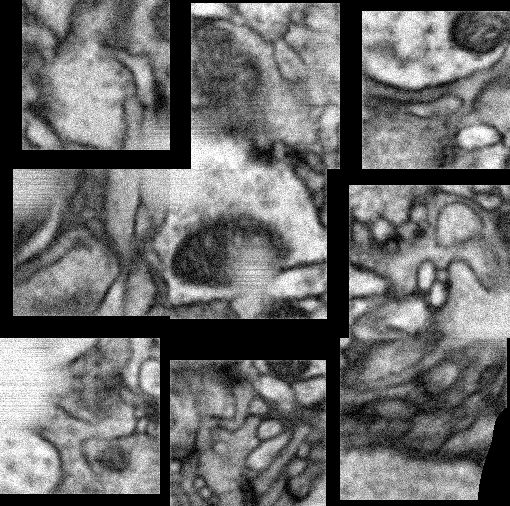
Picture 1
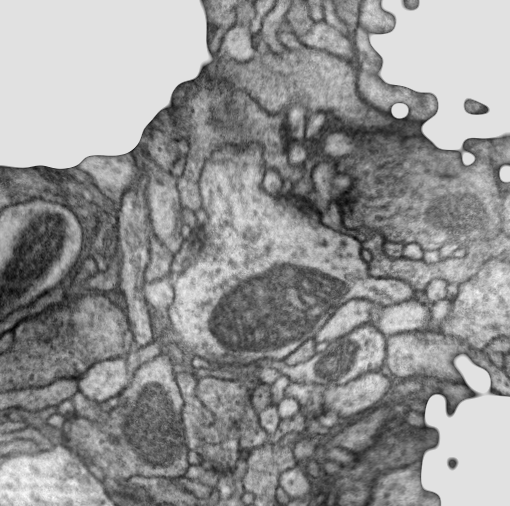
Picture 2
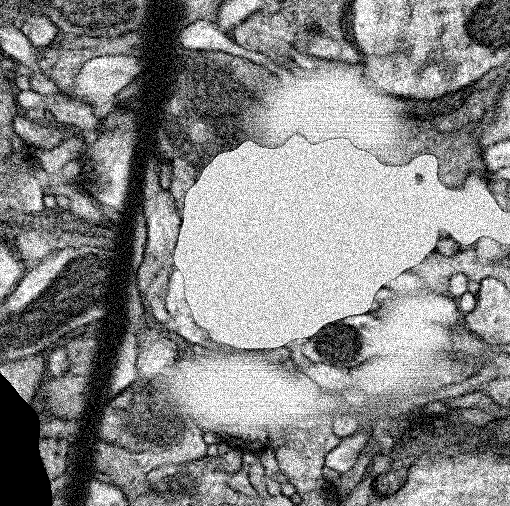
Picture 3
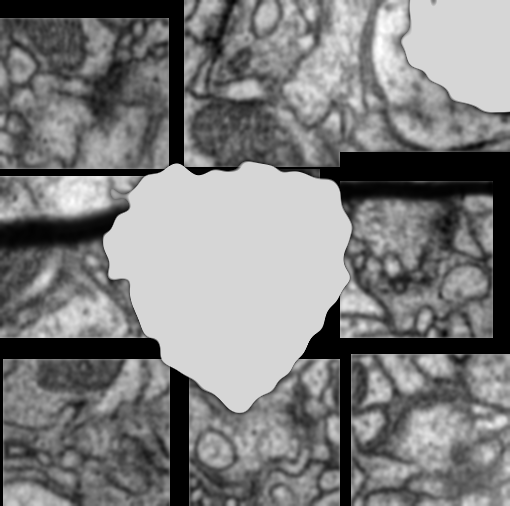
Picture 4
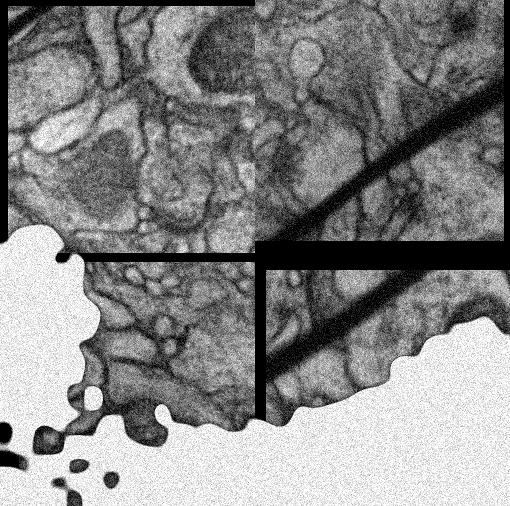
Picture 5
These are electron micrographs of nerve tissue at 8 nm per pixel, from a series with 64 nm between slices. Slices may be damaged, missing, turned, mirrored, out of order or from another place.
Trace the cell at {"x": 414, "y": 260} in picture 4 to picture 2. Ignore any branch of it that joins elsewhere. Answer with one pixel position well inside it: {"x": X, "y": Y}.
{"x": 437, "y": 189}

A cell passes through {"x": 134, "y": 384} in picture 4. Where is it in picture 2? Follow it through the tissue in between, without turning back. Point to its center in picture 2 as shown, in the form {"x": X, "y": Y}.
{"x": 107, "y": 379}

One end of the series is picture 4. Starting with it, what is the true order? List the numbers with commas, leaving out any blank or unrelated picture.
4, 1, 3, 5, 2

